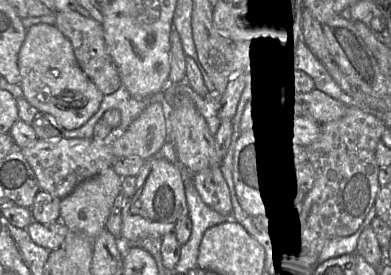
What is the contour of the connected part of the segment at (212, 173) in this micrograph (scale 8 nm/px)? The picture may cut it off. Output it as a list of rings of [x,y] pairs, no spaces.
[[[211,166],[193,174],[193,183],[206,205],[222,215],[232,216],[230,190],[221,166]]]

